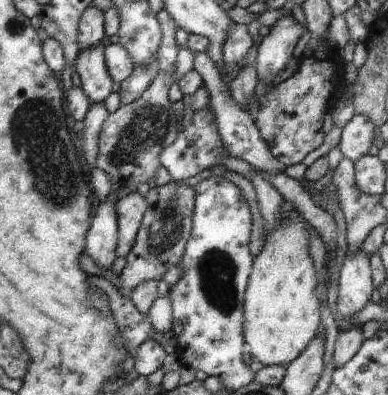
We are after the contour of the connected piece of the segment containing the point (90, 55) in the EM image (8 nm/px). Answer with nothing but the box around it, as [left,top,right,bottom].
[76,44,116,103]

